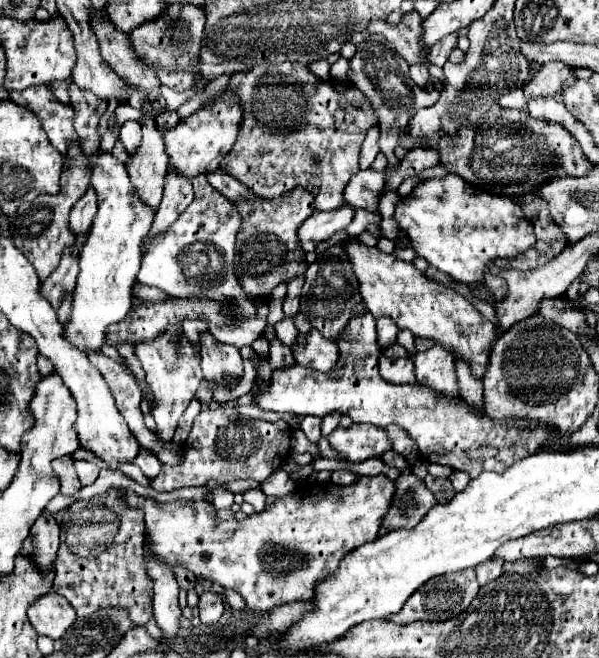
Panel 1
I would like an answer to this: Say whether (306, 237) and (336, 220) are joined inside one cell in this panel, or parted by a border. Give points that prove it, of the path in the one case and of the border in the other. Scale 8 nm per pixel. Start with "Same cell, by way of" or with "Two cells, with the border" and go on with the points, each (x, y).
Same cell, by way of (336, 221)

